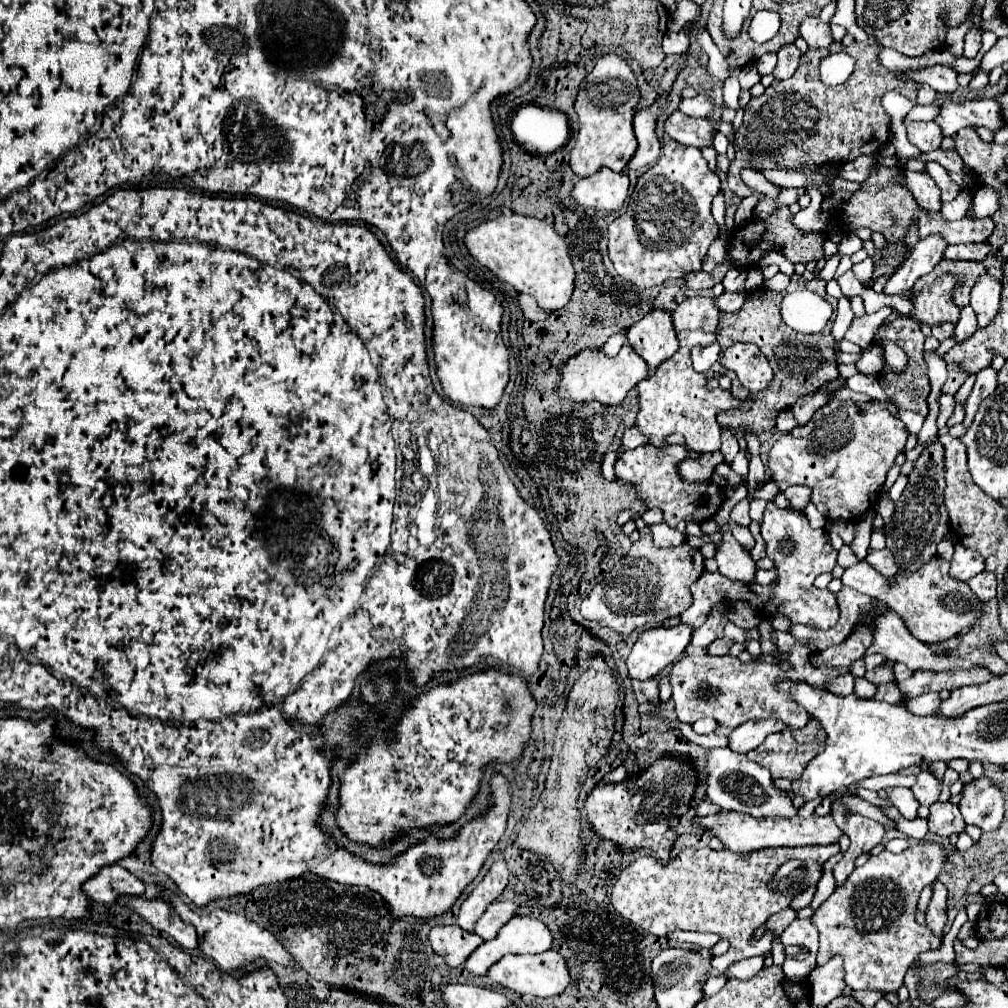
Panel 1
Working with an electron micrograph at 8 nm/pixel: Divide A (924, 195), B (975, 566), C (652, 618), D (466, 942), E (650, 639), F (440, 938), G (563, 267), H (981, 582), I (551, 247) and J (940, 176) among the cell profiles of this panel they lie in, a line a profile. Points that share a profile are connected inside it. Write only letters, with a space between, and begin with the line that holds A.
A
B
C
D F
E
G I
H
J

